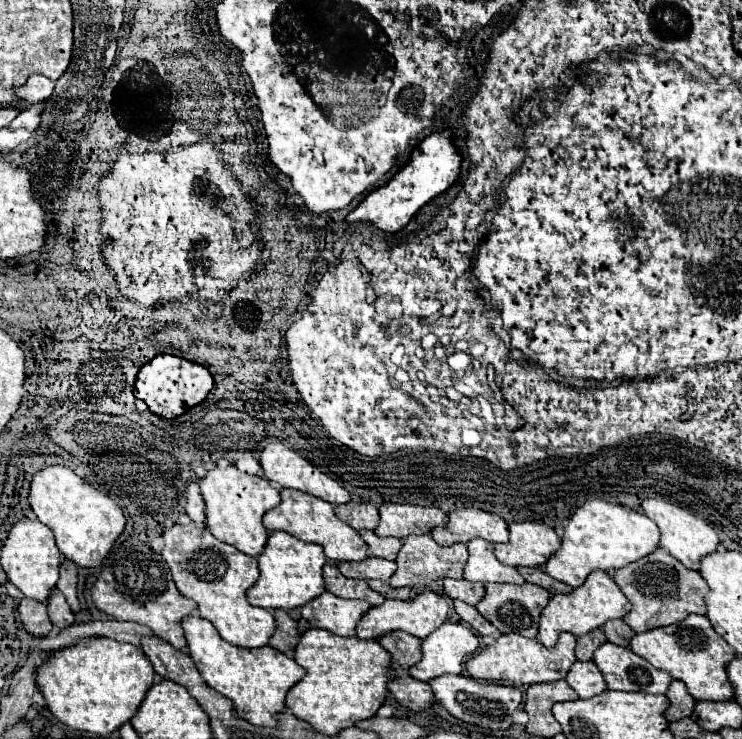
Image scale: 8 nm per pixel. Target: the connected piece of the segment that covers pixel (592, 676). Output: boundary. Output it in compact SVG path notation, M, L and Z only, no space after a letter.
M575 661L573 667L569 669L569 675L565 677L565 681L575 689L575 693L581 699L589 699L589 697L599 695L607 689L603 675L599 673L599 669L593 661L589 661L589 663Z

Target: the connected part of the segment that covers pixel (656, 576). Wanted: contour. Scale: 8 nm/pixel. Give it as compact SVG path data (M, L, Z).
M657 547L653 553L645 555L645 559L639 559L637 563L629 563L629 567L617 569L613 573L613 581L633 605L633 609L623 617L623 621L637 633L649 631L653 627L679 623L689 613L705 615L703 597L709 593L705 579L697 571L689 571L663 547Z

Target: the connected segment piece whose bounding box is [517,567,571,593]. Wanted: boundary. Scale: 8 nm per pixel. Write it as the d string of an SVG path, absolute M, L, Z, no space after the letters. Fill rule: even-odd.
M519 567L517 571L519 571L519 575L521 575L525 581L535 583L535 585L547 589L547 591L553 591L553 593L569 593L569 591L571 591L569 585L565 585L565 583L549 577L543 567Z

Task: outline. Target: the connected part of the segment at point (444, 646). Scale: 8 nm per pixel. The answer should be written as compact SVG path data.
M445 621L437 631L421 639L421 659L409 669L409 673L419 681L431 681L445 673L457 675L477 647L477 635L471 629L461 623Z

